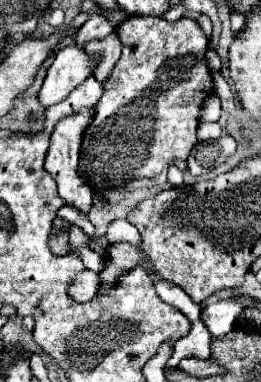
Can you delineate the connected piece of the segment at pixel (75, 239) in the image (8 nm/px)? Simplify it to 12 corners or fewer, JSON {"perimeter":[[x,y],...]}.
{"perimeter":[[71,225],[69,244],[88,247],[90,238]]}

